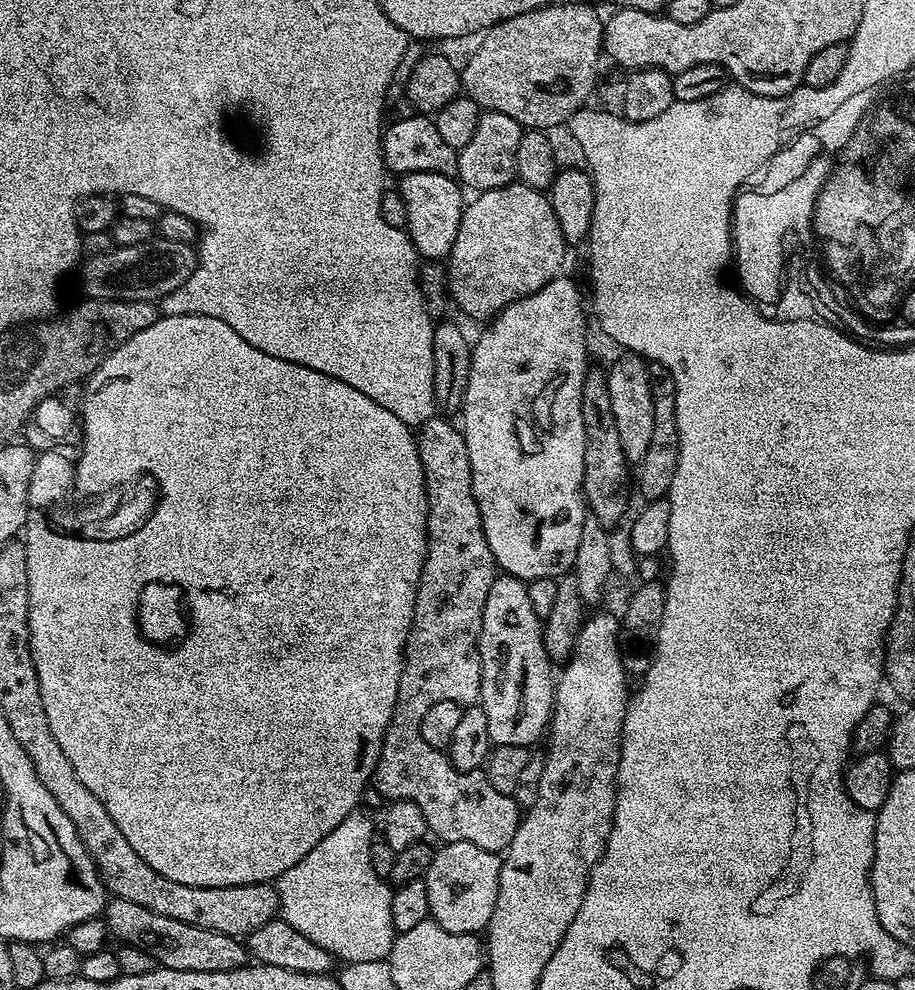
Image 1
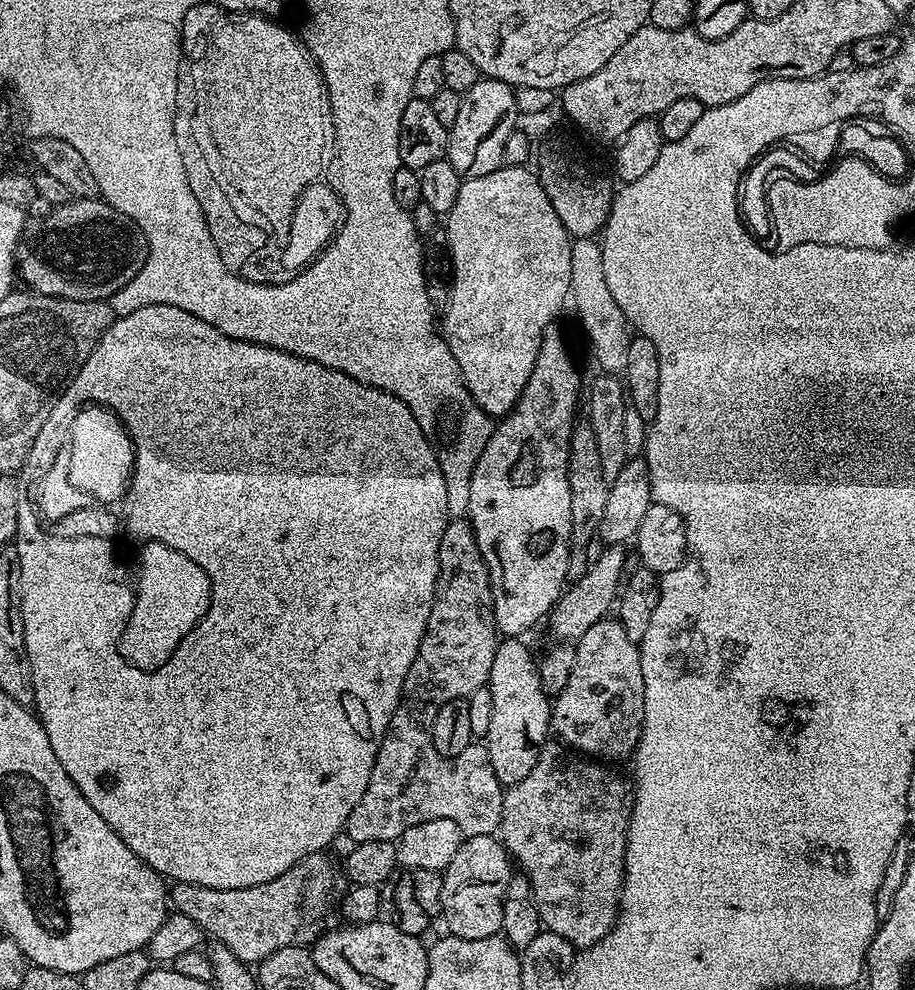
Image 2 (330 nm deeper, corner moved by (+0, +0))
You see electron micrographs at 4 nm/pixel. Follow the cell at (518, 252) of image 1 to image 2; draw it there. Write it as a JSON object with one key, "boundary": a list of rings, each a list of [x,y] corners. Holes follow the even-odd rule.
{"boundary":[[[502,166],[490,174],[482,174],[482,178],[470,178],[461,183],[458,190],[458,198],[454,206],[446,213],[446,231],[448,234],[448,251],[450,253],[450,295],[447,297],[444,308],[444,320],[442,316],[442,335],[450,346],[450,354],[454,354],[454,362],[458,362],[460,379],[464,382],[467,395],[472,395],[471,403],[481,408],[486,415],[493,418],[503,418],[512,411],[518,402],[520,395],[526,390],[526,382],[530,382],[530,374],[538,362],[538,352],[542,346],[545,332],[553,327],[552,319],[560,312],[564,300],[570,296],[570,250],[573,237],[568,235],[566,227],[558,218],[557,211],[550,204],[546,190],[540,184],[537,173],[531,167],[509,168]]]}

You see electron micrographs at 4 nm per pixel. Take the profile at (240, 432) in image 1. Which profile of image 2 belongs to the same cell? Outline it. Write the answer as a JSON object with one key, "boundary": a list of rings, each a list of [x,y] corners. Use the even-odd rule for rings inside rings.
{"boundary":[[[151,304],[150,306],[142,306],[142,310],[134,310],[134,314],[126,314],[113,319],[111,326],[104,331],[104,337],[96,344],[95,350],[88,355],[86,362],[76,369],[72,381],[68,383],[67,388],[61,392],[60,397],[54,402],[54,410],[50,410],[50,418],[46,418],[42,430],[38,430],[38,438],[34,438],[34,446],[30,446],[29,461],[35,462],[35,460],[46,459],[51,454],[52,447],[60,439],[62,441],[65,439],[66,430],[72,427],[72,421],[77,419],[82,406],[93,404],[99,400],[108,400],[108,404],[112,404],[112,408],[119,410],[120,416],[124,416],[124,420],[128,420],[128,428],[132,428],[132,435],[136,436],[136,445],[140,448],[140,468],[136,472],[134,478],[136,484],[130,489],[130,494],[126,494],[126,490],[122,490],[122,498],[95,498],[94,490],[78,490],[78,473],[72,470],[74,438],[67,438],[66,443],[60,448],[60,453],[56,456],[56,473],[52,476],[53,481],[48,480],[45,484],[40,484],[36,488],[37,494],[48,503],[49,514],[60,516],[61,522],[64,523],[60,528],[60,532],[64,536],[51,536],[50,533],[43,532],[40,529],[39,522],[36,521],[36,512],[32,509],[31,498],[28,497],[28,494],[21,494],[18,498],[18,524],[14,547],[20,563],[20,609],[22,610],[22,626],[26,634],[26,654],[30,658],[30,666],[34,674],[34,698],[36,699],[34,711],[40,718],[40,724],[46,730],[46,738],[50,738],[50,747],[54,750],[54,755],[58,758],[58,762],[62,762],[62,770],[66,770],[66,774],[70,774],[74,786],[78,786],[78,790],[84,795],[86,802],[90,802],[90,806],[94,806],[94,810],[98,810],[98,814],[102,814],[102,818],[108,823],[110,830],[114,830],[114,834],[118,834],[118,838],[122,838],[122,842],[126,842],[126,846],[130,846],[130,850],[138,858],[142,858],[142,862],[146,862],[169,881],[178,884],[210,886],[214,890],[242,890],[250,886],[265,884],[282,874],[286,874],[286,870],[290,870],[310,854],[324,852],[331,845],[334,836],[345,831],[350,818],[350,810],[354,810],[354,806],[358,806],[358,798],[362,798],[362,794],[366,794],[366,786],[370,782],[370,774],[374,770],[374,762],[384,737],[384,731],[388,729],[390,718],[400,704],[400,695],[404,689],[406,674],[414,662],[416,651],[420,649],[420,643],[426,630],[426,622],[430,618],[430,610],[434,602],[436,579],[440,569],[438,542],[442,542],[444,528],[450,519],[448,507],[446,506],[446,478],[442,478],[442,470],[440,469],[441,457],[438,452],[436,456],[435,450],[432,449],[432,444],[428,441],[429,433],[425,429],[416,426],[414,414],[408,412],[406,402],[387,395],[382,390],[366,386],[330,366],[322,366],[318,362],[304,360],[301,356],[286,354],[277,348],[267,348],[261,344],[251,344],[250,342],[230,338],[226,334],[219,332],[214,326],[202,322],[202,318],[194,318],[194,314],[186,314],[186,310],[178,310],[178,306]],[[126,507],[132,511],[130,522],[126,526],[126,532],[129,532],[136,539],[136,542],[157,540],[182,554],[186,554],[186,558],[198,562],[198,566],[202,566],[202,570],[206,570],[206,578],[210,578],[210,586],[212,587],[212,601],[204,617],[196,623],[194,630],[190,630],[190,634],[186,634],[186,638],[174,650],[174,654],[170,659],[162,667],[155,668],[152,672],[144,672],[140,668],[133,668],[131,664],[128,664],[120,657],[120,635],[130,618],[134,584],[129,573],[127,576],[124,573],[123,566],[116,561],[115,550],[103,539],[110,532],[121,531],[125,527],[122,518],[126,514]],[[96,508],[102,511],[102,516],[94,517]]]}

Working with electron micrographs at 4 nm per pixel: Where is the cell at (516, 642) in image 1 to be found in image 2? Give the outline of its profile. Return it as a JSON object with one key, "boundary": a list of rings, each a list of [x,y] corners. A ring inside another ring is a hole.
{"boundary":[[[504,638],[497,643],[494,654],[494,666],[490,666],[487,688],[490,690],[490,702],[494,702],[494,714],[490,718],[490,730],[486,737],[488,757],[494,766],[494,774],[498,774],[501,784],[517,784],[534,770],[534,762],[538,758],[540,748],[549,739],[552,722],[552,706],[550,697],[540,681],[540,669],[537,657],[532,657],[530,649],[520,638]]]}

